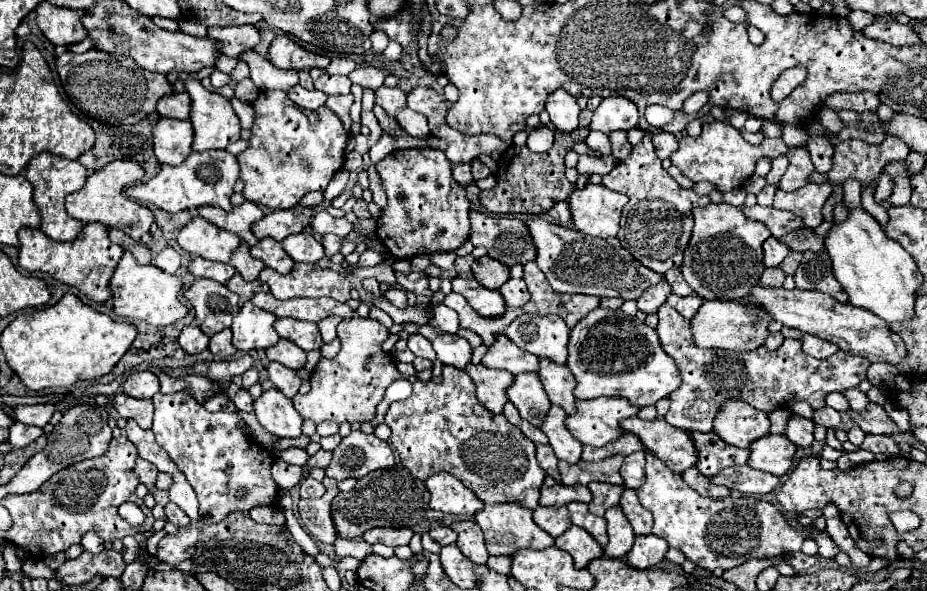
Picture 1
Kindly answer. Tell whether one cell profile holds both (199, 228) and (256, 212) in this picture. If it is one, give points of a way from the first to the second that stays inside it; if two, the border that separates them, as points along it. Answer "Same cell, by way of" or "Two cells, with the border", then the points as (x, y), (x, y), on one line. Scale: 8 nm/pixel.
Two cells, with the border (200, 216), (210, 221), (210, 223), (214, 223), (221, 230), (231, 231), (234, 235), (240, 237), (242, 241)

